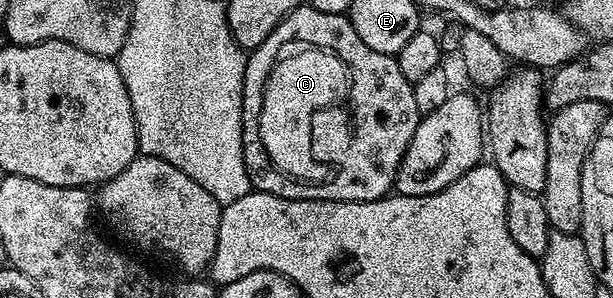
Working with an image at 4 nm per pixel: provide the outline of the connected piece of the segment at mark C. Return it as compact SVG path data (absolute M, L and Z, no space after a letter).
M291 36L283 40L273 54L273 68L267 68L265 76L245 80L243 84L243 112L253 112L257 144L263 150L267 164L281 166L281 178L289 176L289 182L297 184L303 176L319 176L319 188L323 188L323 172L315 170L307 156L307 118L309 112L337 98L343 92L343 64L347 60L331 46L315 44Z

